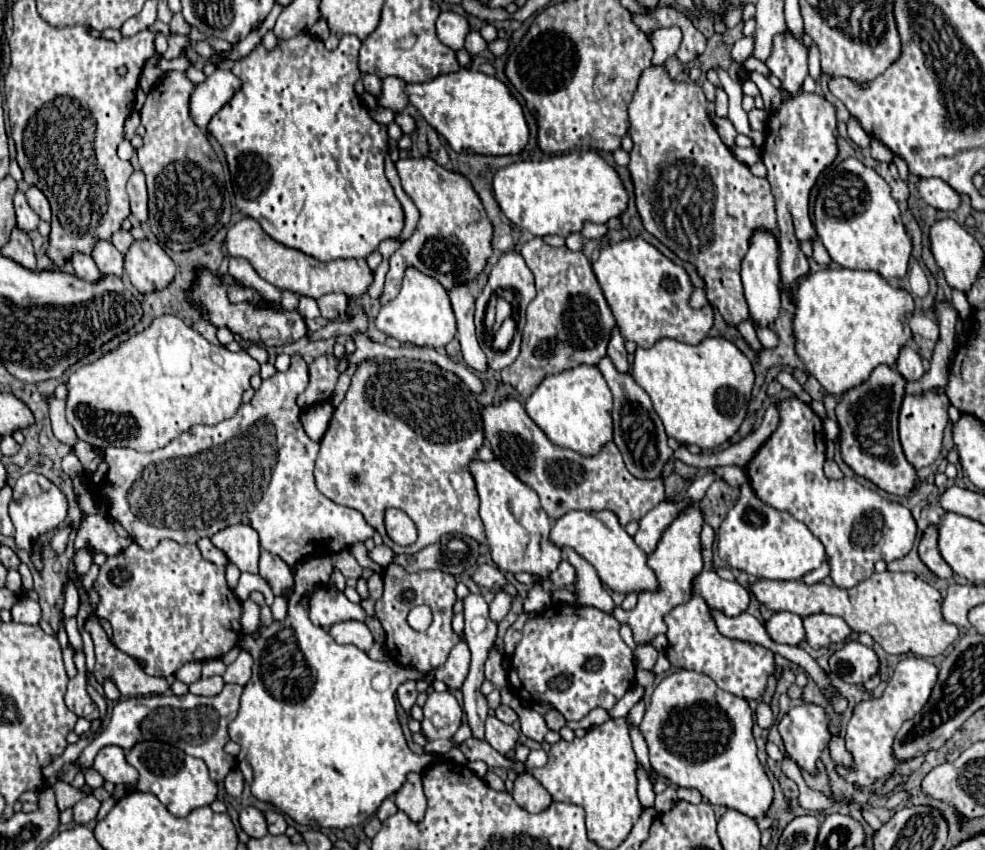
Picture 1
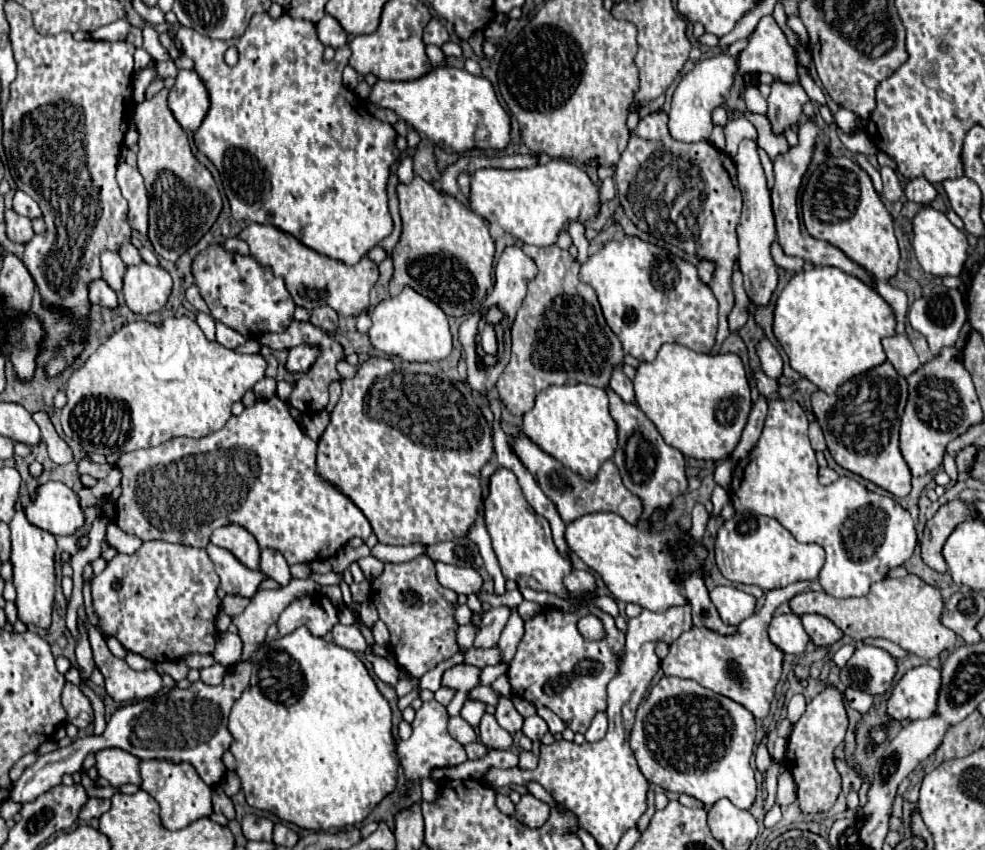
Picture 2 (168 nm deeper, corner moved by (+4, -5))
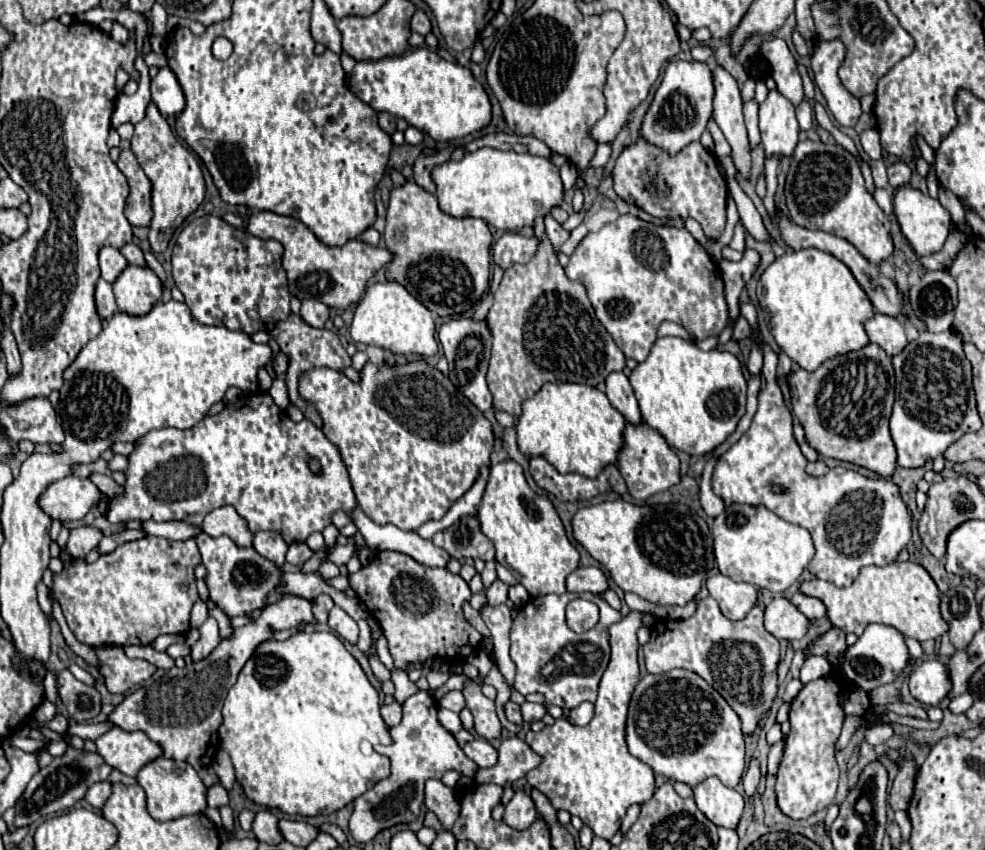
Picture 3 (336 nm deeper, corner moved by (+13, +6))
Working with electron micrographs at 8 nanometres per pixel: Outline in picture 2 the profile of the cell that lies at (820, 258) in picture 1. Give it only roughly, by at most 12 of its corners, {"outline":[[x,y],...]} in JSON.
{"outline":[[875,280],[874,288],[893,308],[896,332],[906,334],[908,299],[888,282]]}

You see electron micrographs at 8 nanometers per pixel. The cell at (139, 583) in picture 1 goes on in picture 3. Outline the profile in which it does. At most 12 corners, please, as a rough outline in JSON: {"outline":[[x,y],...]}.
{"outline":[[146,535],[54,575],[84,645],[186,633],[196,541]]}

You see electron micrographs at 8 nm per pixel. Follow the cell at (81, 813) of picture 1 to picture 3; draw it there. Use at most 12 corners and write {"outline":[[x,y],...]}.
{"outline":[[108,781],[94,783],[86,793],[92,807],[100,809],[110,797]]}

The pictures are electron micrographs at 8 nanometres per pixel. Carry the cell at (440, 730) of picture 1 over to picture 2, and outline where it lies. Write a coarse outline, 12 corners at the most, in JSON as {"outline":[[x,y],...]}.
{"outline":[[437,700],[417,710],[413,734],[397,744],[405,796],[433,768],[467,760],[447,732]]}

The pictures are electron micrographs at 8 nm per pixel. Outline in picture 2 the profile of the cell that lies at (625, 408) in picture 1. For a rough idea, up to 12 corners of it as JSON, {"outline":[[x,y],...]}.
{"outline":[[611,388],[619,426],[613,456],[645,521],[673,498],[669,478],[687,492],[685,458],[653,422]]}

